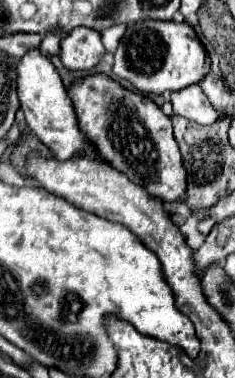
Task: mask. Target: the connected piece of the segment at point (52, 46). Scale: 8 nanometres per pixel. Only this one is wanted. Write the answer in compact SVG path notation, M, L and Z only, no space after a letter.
M53 30L53 32L45 32L45 38L43 38L41 46L39 46L41 52L47 54L47 56L57 54L57 52L59 52L59 40L61 40L61 34L59 34L57 30Z

